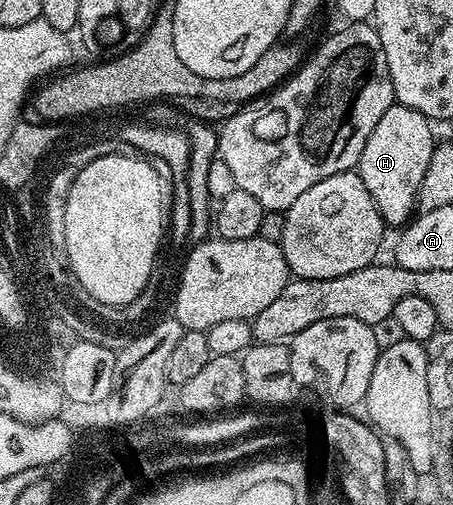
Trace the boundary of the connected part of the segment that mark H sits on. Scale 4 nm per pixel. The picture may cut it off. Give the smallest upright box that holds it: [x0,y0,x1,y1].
[355,102,435,228]

